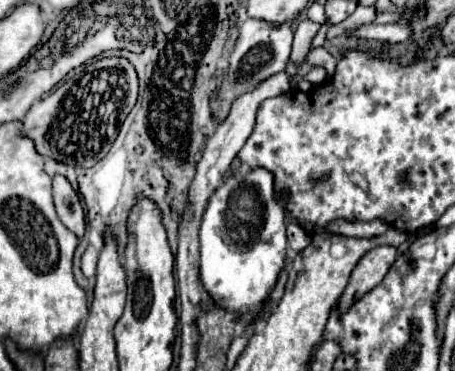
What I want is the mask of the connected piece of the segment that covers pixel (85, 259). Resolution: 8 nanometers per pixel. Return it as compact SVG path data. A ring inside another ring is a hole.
M88 245L82 255L82 271L88 279L96 275L96 263L98 263L98 251L92 245Z

